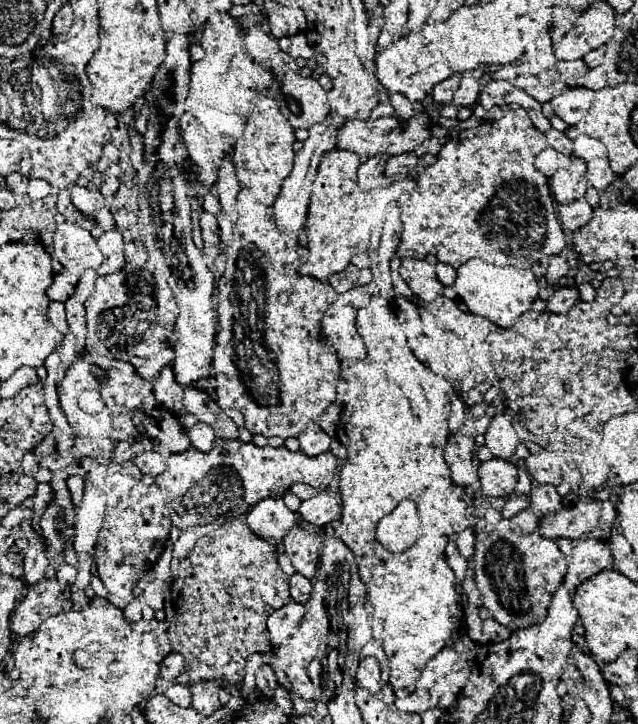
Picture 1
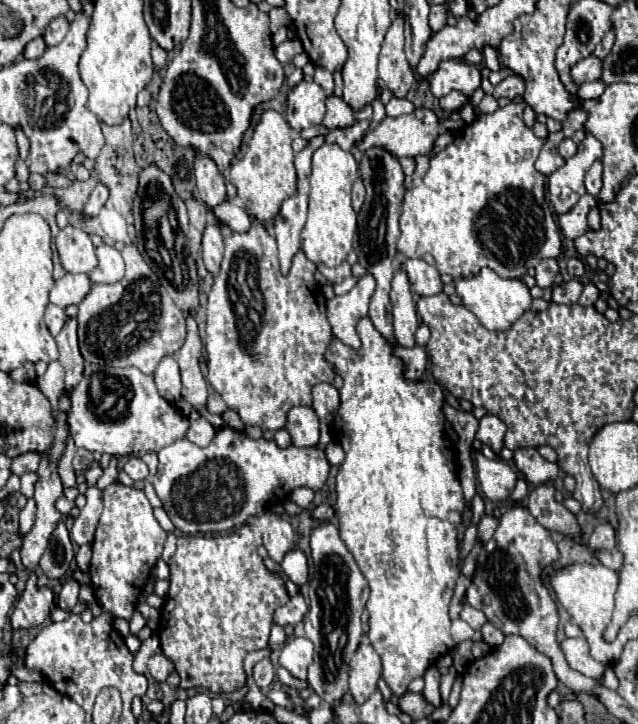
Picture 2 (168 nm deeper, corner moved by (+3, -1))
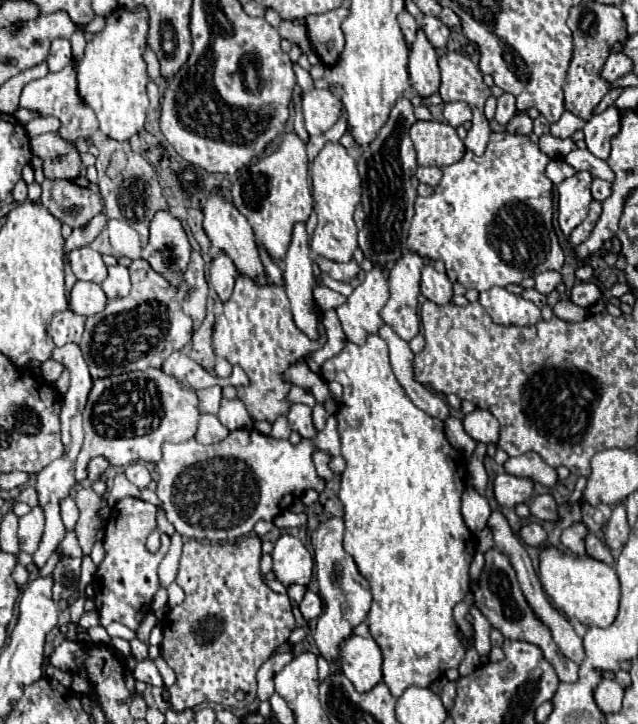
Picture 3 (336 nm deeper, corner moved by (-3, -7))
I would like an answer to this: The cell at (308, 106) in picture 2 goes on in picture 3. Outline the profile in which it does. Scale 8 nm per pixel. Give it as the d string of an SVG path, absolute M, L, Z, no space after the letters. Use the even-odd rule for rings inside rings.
M312 89L302 97L302 111L306 119L306 131L310 137L326 133L340 117L342 103L332 91Z

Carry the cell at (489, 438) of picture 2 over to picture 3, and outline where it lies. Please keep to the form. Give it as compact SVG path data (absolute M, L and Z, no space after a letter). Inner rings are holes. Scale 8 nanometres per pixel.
M476 407L472 413L464 415L462 419L466 433L480 443L496 443L498 441L498 431L500 431L500 423L498 419L488 411L488 409L480 409Z

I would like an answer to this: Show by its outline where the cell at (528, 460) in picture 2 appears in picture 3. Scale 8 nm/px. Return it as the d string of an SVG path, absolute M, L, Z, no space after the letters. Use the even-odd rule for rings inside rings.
M524 453L520 457L510 457L504 463L506 473L516 475L516 477L528 477L536 483L542 483L546 487L552 487L558 481L556 469L546 465L542 461L542 457L538 457L538 453Z

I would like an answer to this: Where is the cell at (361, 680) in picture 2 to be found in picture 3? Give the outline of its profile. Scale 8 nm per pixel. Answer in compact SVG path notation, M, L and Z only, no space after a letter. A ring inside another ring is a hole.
M346 637L338 649L338 663L360 693L382 681L382 653L374 639Z

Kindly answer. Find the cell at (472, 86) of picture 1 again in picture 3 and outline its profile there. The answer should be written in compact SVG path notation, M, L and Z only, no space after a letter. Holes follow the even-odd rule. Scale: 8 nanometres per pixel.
M458 101L458 103L446 103L444 105L444 117L446 121L452 125L452 127L460 127L464 125L466 121L472 119L472 111L466 103Z

